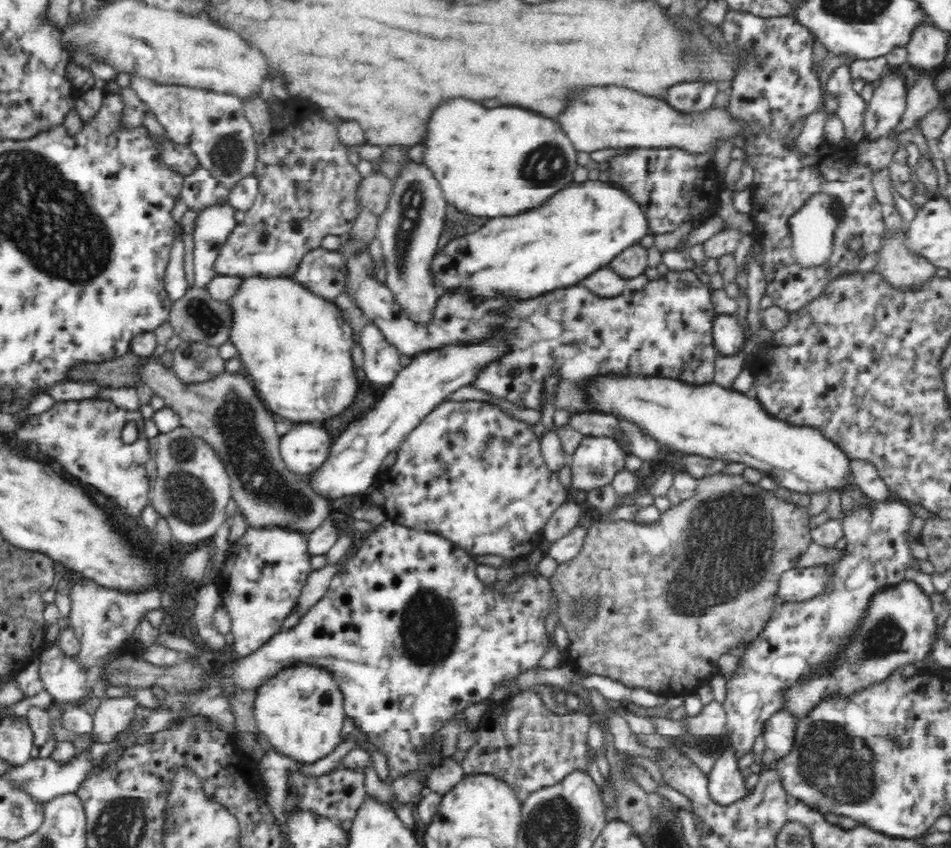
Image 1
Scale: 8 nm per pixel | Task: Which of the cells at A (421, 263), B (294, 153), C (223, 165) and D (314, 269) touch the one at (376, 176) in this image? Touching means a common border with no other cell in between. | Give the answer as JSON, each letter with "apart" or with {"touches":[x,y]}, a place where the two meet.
{"A":{"touches":[389,198]},"B":{"touches":[359,195]},"C":"apart","D":"apart"}

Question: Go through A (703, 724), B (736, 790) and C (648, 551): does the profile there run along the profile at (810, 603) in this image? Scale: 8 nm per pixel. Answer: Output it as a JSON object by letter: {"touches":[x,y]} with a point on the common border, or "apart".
{"A":{"touches":[726,717]},"B":{"touches":[734,751]},"C":{"touches":[762,623]}}

